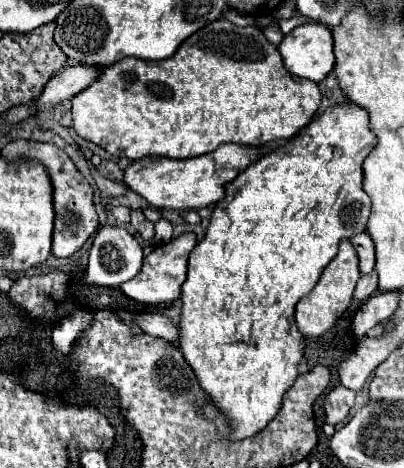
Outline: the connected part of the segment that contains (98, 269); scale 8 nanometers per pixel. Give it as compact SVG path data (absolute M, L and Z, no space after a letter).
M102 226L94 238L92 250L90 250L90 262L86 268L86 276L84 282L86 284L122 284L130 278L134 278L140 272L144 254L142 248L138 246L136 238L120 226Z

